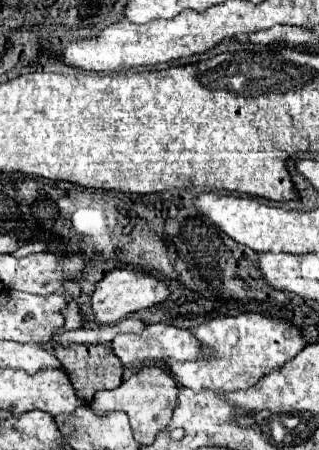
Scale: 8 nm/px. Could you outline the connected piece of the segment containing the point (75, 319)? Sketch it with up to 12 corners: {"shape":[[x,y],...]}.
{"shape":[[63,294],[67,300],[63,330],[81,328],[83,318],[73,296]]}

